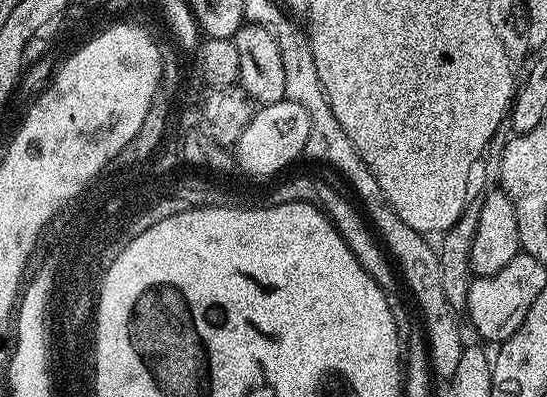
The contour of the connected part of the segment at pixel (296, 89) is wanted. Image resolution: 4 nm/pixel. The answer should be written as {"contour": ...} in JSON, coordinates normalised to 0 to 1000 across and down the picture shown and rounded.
{"contour":[[[556,73],[536,76],[530,86],[506,81],[503,83],[503,111],[510,111],[510,141],[517,149],[521,247],[539,262],[554,262],[554,272],[561,272],[561,287],[569,302],[569,332],[561,343],[556,395],[559,401],[574,398],[576,406],[589,408],[594,418],[611,418],[638,456],[640,474],[653,486],[653,499],[660,506],[656,519],[664,531],[665,547],[678,562],[680,577],[686,582],[687,597],[700,612],[702,627],[715,642],[729,690],[729,678],[733,678],[733,690],[740,698],[740,710],[748,718],[748,730],[755,738],[755,751],[762,758],[762,771],[770,778],[771,796],[777,798],[777,821],[784,829],[784,841],[781,839],[781,879],[790,940],[801,955],[806,950],[808,957],[828,952],[839,927],[839,897],[846,879],[846,859],[843,861],[843,841],[835,834],[835,811],[828,804],[828,791],[832,791],[830,773],[821,768],[817,746],[810,736],[806,668],[799,652],[799,630],[793,622],[784,622],[786,602],[779,592],[770,589],[764,579],[751,574],[744,564],[737,564],[737,554],[729,554],[729,544],[718,531],[711,506],[704,501],[700,474],[693,474],[693,453],[686,453],[678,423],[671,423],[664,393],[653,380],[649,363],[642,363],[634,332],[627,332],[620,302],[612,302],[612,282],[605,282],[605,262],[598,252],[594,224],[583,202],[583,171],[576,171],[576,141],[565,118],[559,78]]]}

